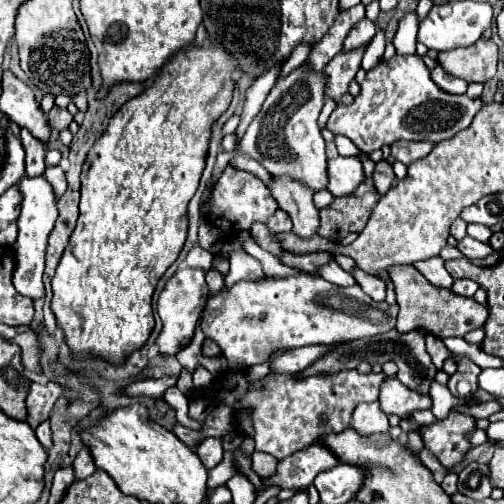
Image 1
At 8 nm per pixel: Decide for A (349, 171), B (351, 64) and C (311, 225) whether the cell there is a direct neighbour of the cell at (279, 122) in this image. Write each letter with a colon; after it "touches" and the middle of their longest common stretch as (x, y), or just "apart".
A: touches (327, 174)
B: touches (324, 83)
C: touches (296, 182)

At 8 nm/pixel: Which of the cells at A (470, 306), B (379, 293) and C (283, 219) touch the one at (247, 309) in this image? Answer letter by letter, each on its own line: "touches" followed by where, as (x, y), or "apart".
A: touches (397, 314)
B: touches (367, 294)
C: apart

